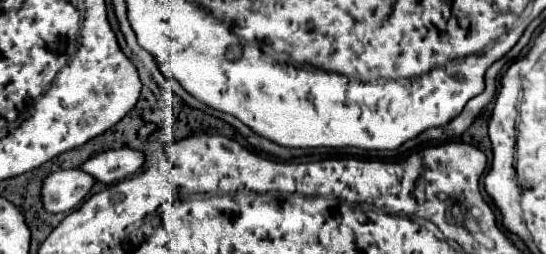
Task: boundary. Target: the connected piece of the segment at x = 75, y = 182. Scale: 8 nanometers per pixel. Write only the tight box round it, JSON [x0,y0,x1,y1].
[41,169,95,213]

